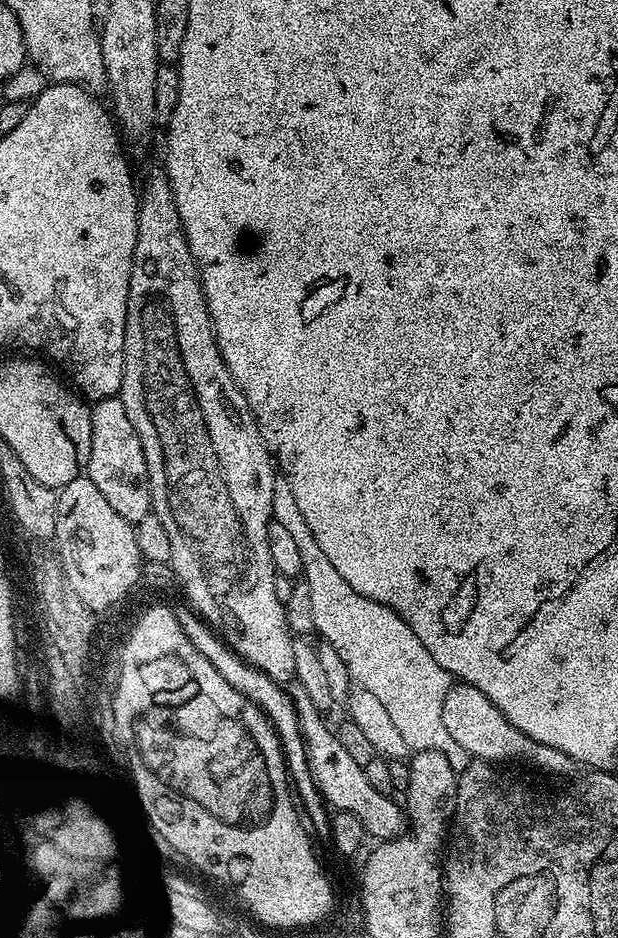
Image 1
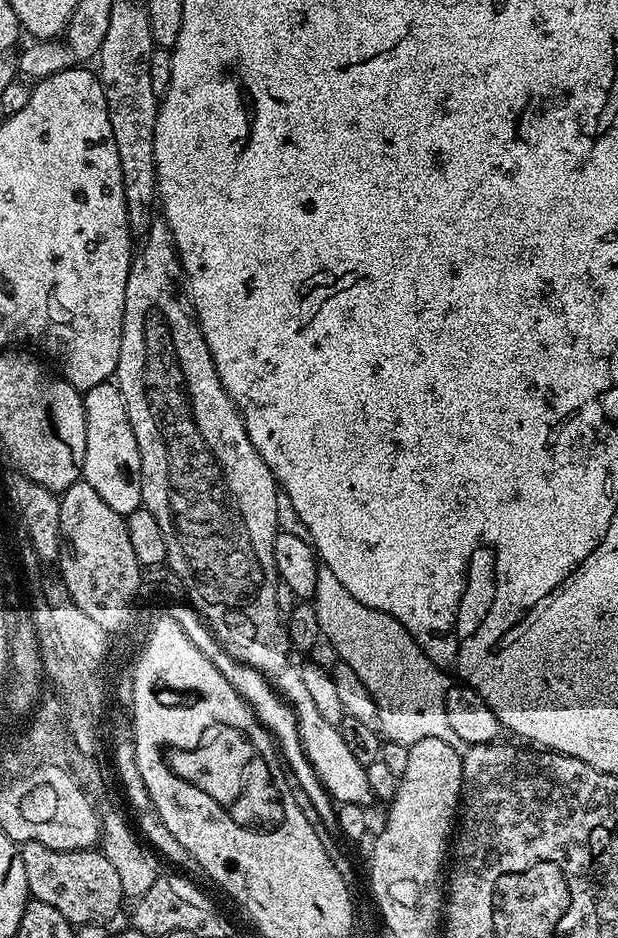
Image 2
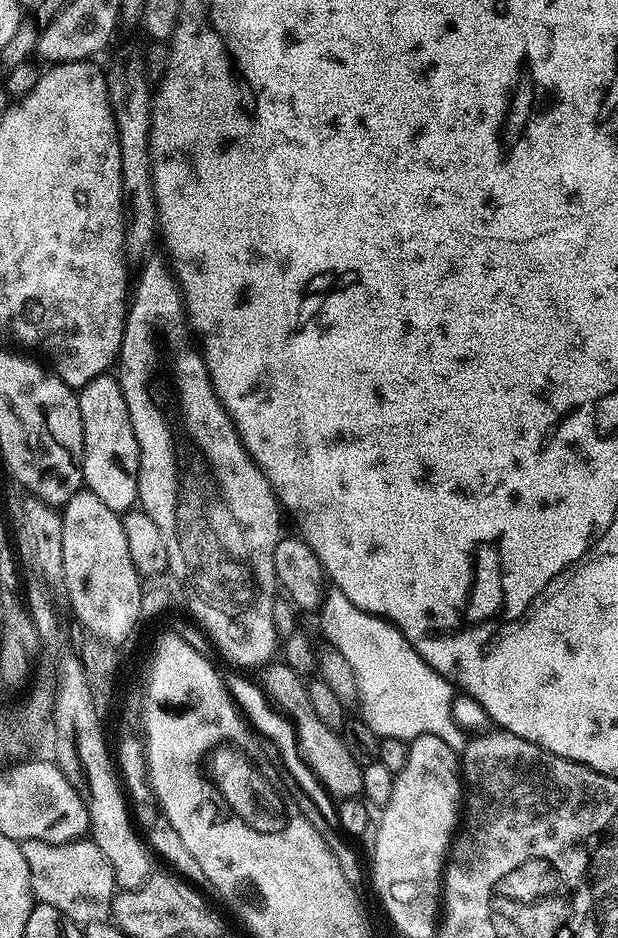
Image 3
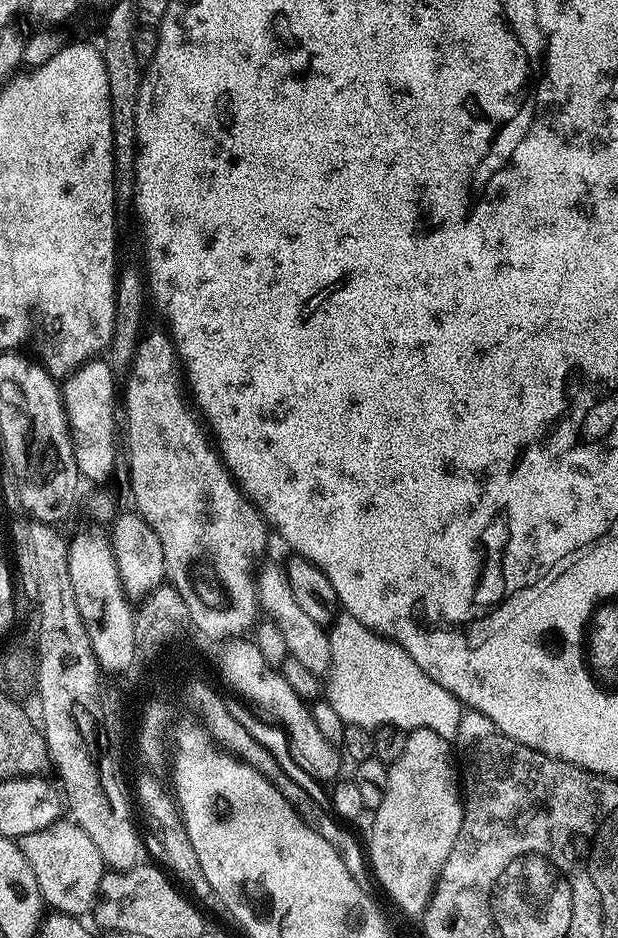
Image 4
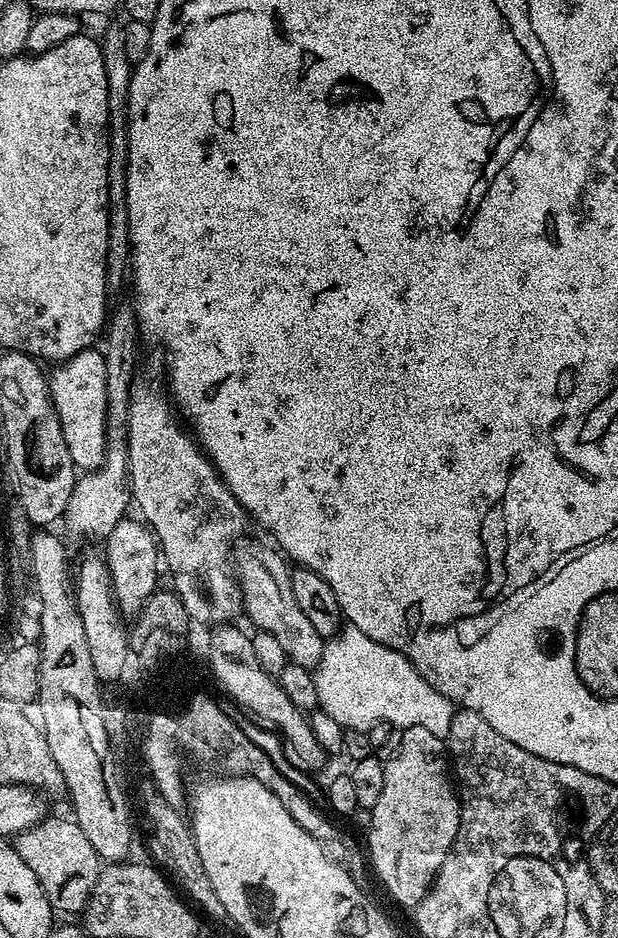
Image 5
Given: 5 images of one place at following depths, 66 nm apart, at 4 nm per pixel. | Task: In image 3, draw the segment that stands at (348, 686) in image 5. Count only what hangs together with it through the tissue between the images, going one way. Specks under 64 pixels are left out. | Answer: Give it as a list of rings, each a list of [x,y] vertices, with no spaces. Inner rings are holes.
[[[335,590],[325,591],[324,603],[318,609],[320,616],[320,628],[324,631],[324,636],[331,647],[346,658],[347,665],[354,674],[356,683],[356,700],[360,704],[358,716],[370,726],[378,737],[393,736],[396,740],[409,742],[421,734],[437,735],[446,742],[447,746],[457,750],[463,749],[466,743],[465,729],[456,724],[452,717],[452,701],[454,699],[453,685],[448,683],[446,678],[439,676],[427,662],[421,658],[410,646],[410,642],[395,628],[389,624],[383,616],[375,616],[366,610],[358,610],[346,594]]]

